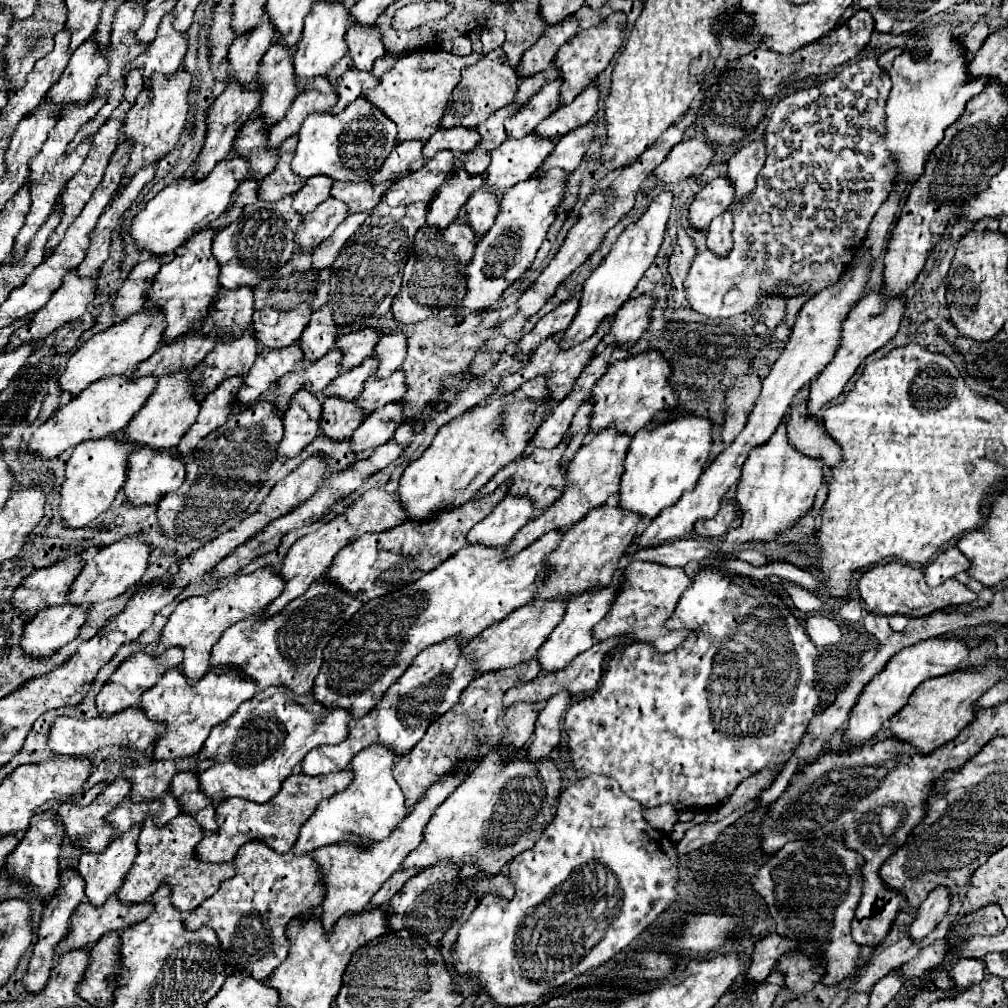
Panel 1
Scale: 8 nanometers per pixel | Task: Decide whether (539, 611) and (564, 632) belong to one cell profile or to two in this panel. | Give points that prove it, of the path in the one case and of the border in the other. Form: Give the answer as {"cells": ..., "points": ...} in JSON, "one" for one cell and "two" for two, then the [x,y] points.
{"cells":"two","points":[[536,657],[542,644],[546,642],[552,630],[556,628],[558,622],[564,617],[568,600]]}

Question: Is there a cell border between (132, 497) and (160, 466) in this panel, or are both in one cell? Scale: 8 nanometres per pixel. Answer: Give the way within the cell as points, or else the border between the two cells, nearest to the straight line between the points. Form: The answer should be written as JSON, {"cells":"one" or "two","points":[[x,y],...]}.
{"cells":"one","points":[[150,486]]}

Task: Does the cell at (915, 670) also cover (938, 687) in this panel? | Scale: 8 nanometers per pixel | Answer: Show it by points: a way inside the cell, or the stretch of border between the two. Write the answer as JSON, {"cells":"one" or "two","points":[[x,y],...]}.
{"cells":"two","points":[[890,720],[892,716],[895,716],[908,703],[912,692],[926,680],[969,669]]}

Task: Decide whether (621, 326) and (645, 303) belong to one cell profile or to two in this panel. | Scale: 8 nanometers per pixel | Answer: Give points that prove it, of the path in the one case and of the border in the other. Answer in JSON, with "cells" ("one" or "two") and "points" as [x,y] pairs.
{"cells":"one","points":[[636,314]]}

